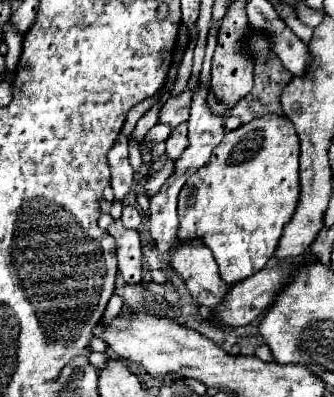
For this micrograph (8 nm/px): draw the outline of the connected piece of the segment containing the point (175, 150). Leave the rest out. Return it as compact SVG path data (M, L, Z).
M187 123L173 129L171 137L167 139L167 155L171 159L179 159L185 147L187 147Z

